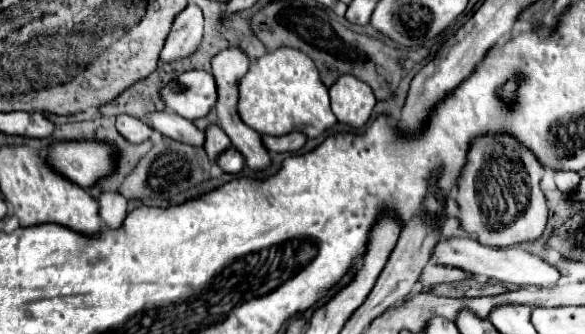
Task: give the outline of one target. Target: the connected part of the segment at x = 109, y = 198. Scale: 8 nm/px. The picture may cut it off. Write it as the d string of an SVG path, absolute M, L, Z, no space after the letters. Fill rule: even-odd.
M101 193L99 215L107 229L119 229L127 215L127 201L123 201L123 195L119 193Z

